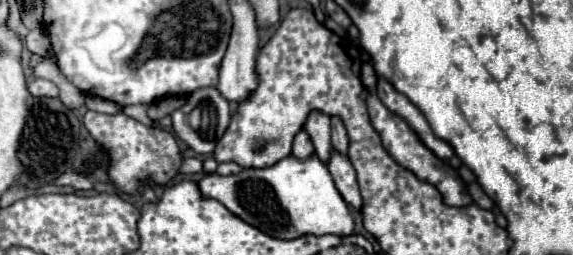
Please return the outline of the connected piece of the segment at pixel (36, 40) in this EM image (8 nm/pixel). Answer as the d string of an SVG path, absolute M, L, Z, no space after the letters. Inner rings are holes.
M33 29L27 37L25 37L25 47L31 51L31 53L37 53L37 55L49 55L51 51L51 45L49 45L49 37L43 29Z

